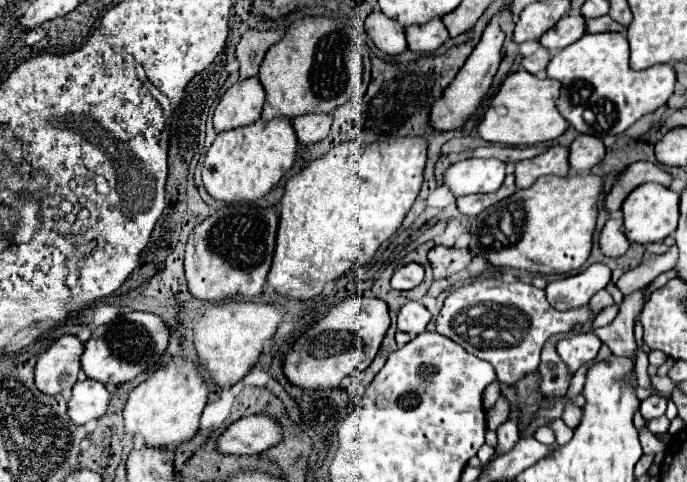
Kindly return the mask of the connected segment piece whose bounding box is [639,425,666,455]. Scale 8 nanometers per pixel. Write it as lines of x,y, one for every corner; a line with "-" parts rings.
646,425
639,431
639,440
644,454
656,455
666,450
666,446
649,431

